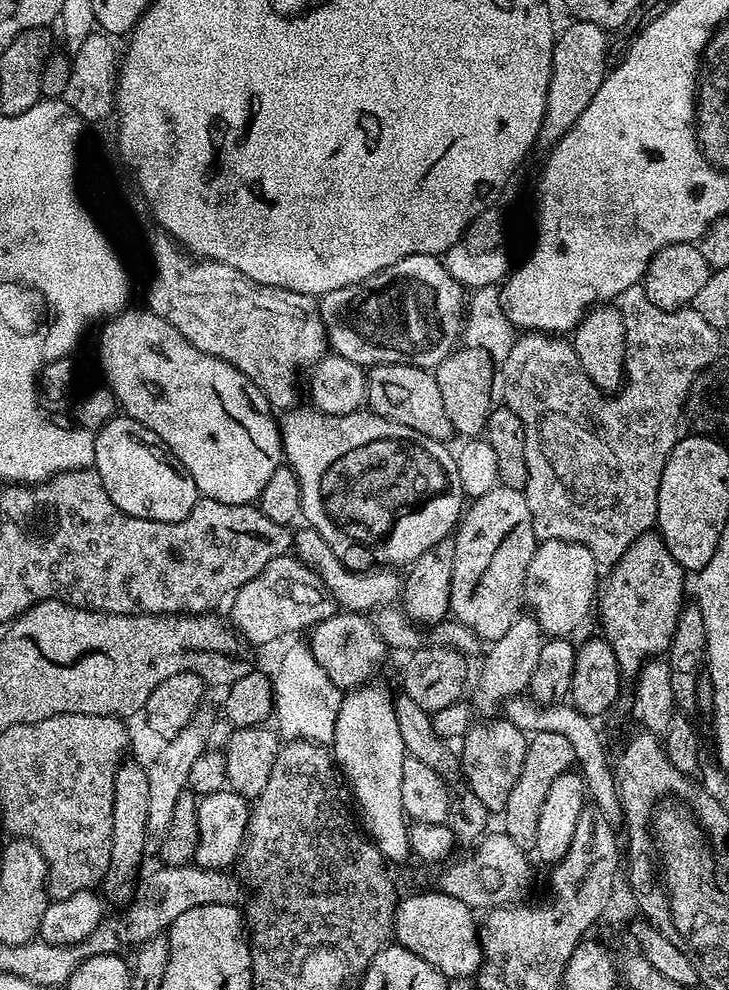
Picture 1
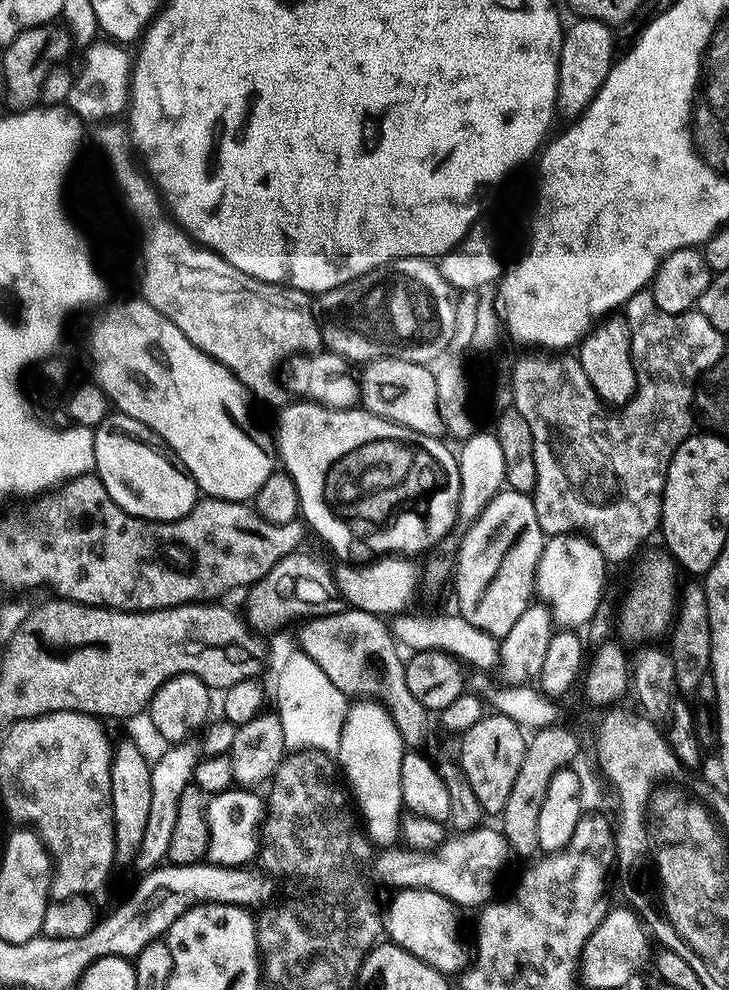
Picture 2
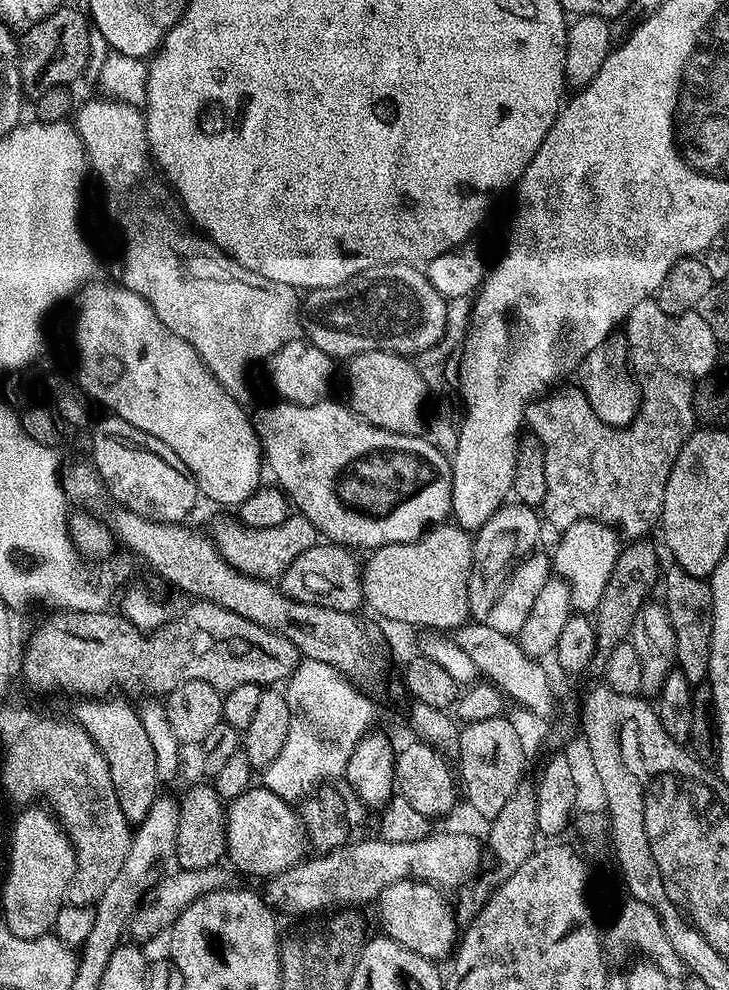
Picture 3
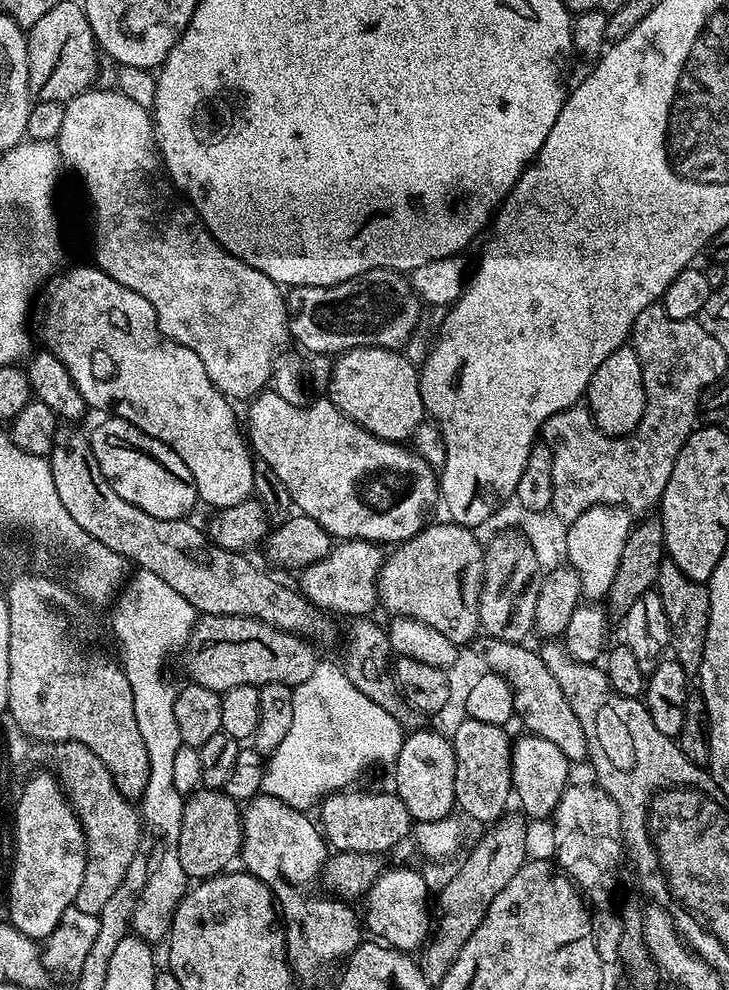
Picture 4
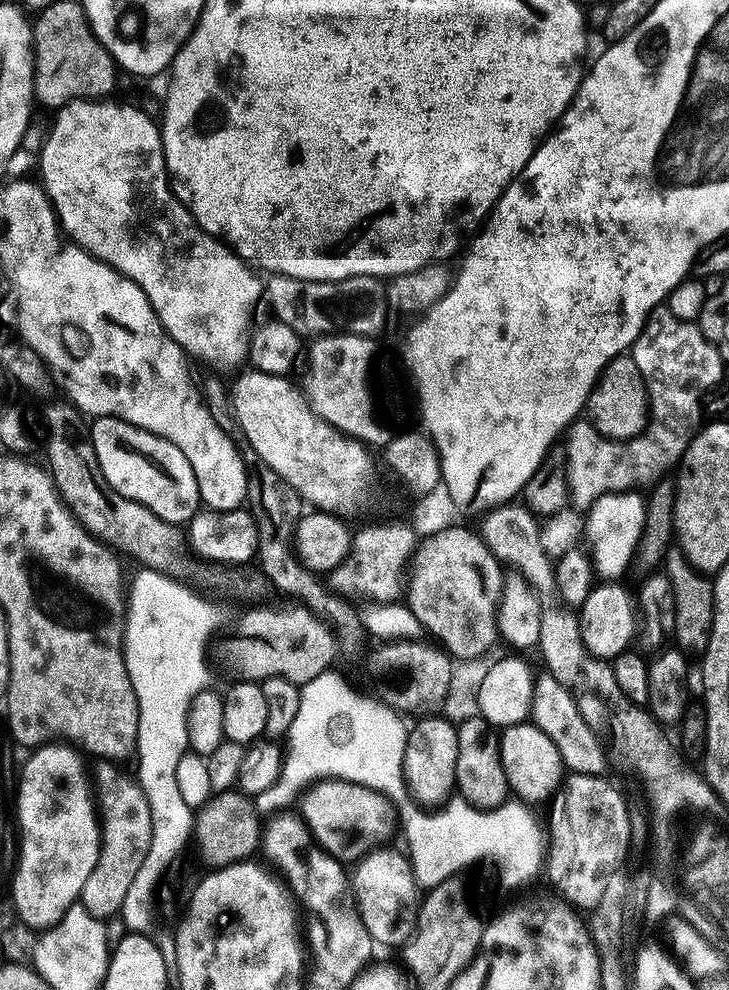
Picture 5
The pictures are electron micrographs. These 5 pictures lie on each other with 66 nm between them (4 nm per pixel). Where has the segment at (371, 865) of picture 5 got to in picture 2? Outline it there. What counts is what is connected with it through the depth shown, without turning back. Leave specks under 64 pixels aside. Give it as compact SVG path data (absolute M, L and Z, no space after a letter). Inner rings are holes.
M401 888L396 896L386 904L386 915L383 917L384 932L391 943L402 950L414 954L434 970L445 974L456 974L469 963L470 952L464 949L460 941L460 920L456 917L458 908L442 894L416 888Z

